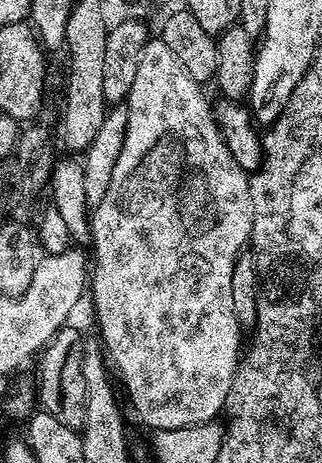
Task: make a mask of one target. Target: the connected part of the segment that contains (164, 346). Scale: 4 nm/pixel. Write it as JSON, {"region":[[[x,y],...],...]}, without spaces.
{"region":[[[148,38],[145,49],[141,49],[141,57],[137,60],[137,77],[133,80],[133,89],[129,89],[125,100],[129,113],[125,145],[121,145],[121,157],[117,157],[117,165],[113,165],[113,181],[109,181],[105,197],[101,197],[101,201],[90,212],[89,247],[95,250],[95,259],[93,255],[89,292],[95,302],[97,335],[118,382],[120,379],[124,389],[127,390],[127,399],[131,402],[136,417],[145,426],[152,427],[151,431],[155,433],[218,420],[227,406],[235,370],[239,368],[241,358],[241,343],[239,347],[241,328],[233,309],[232,278],[235,262],[248,246],[253,229],[253,201],[249,197],[251,181],[248,172],[243,171],[241,165],[237,165],[237,161],[233,161],[233,153],[229,153],[215,124],[212,100],[210,98],[207,100],[207,95],[203,91],[206,90],[200,83],[193,81],[193,77],[189,77],[185,65],[181,65],[181,61],[169,50],[169,45],[165,45],[163,38]]]}

